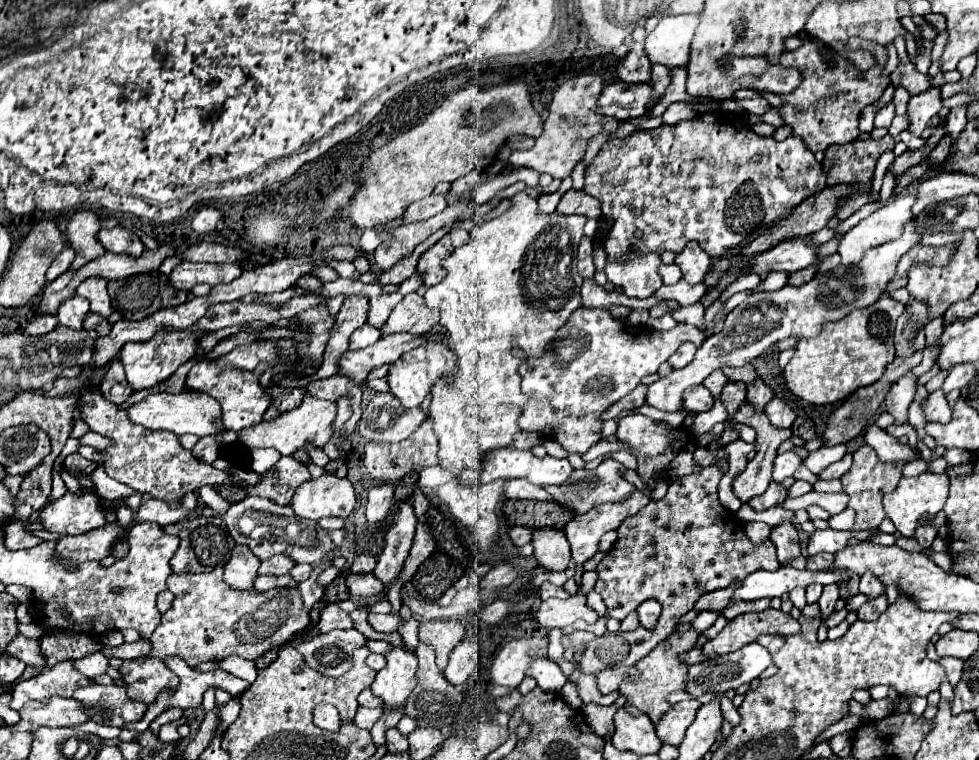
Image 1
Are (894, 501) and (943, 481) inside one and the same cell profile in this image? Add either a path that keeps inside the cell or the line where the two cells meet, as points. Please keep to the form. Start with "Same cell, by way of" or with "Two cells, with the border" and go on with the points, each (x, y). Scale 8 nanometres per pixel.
Same cell, by way of (919, 495)

